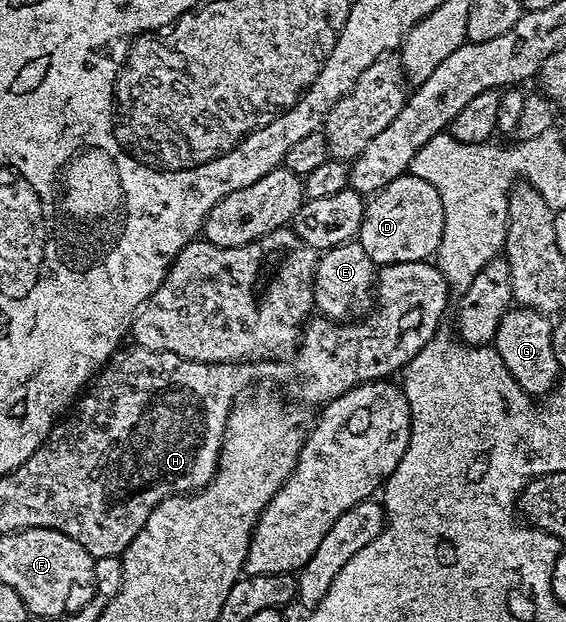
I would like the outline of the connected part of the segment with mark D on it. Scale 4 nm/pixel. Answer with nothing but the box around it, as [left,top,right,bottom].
[356,175,444,266]

